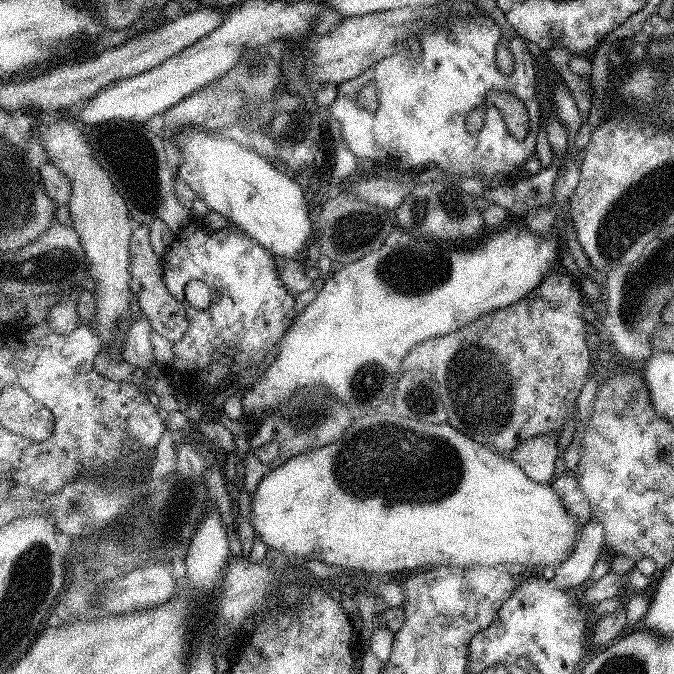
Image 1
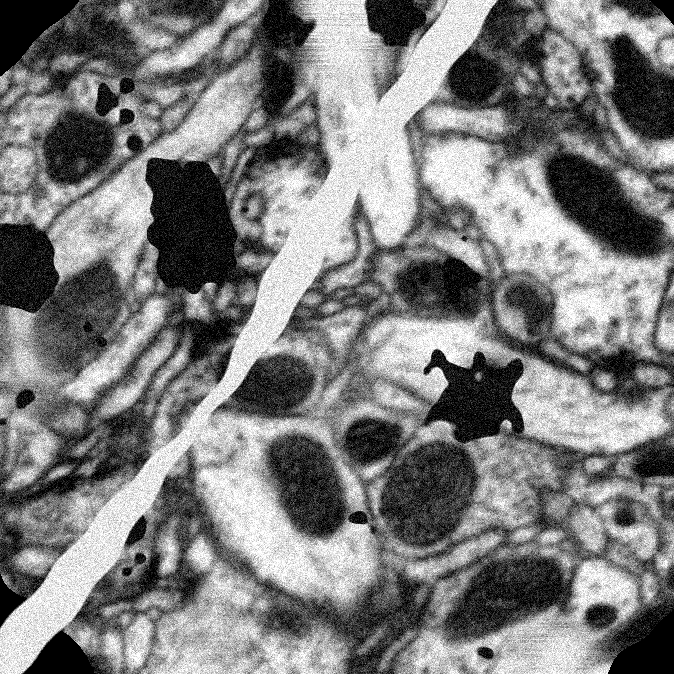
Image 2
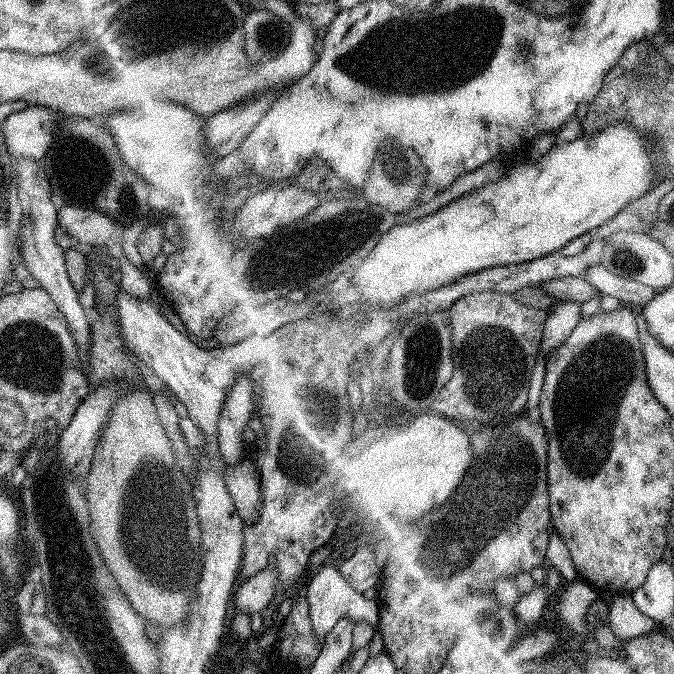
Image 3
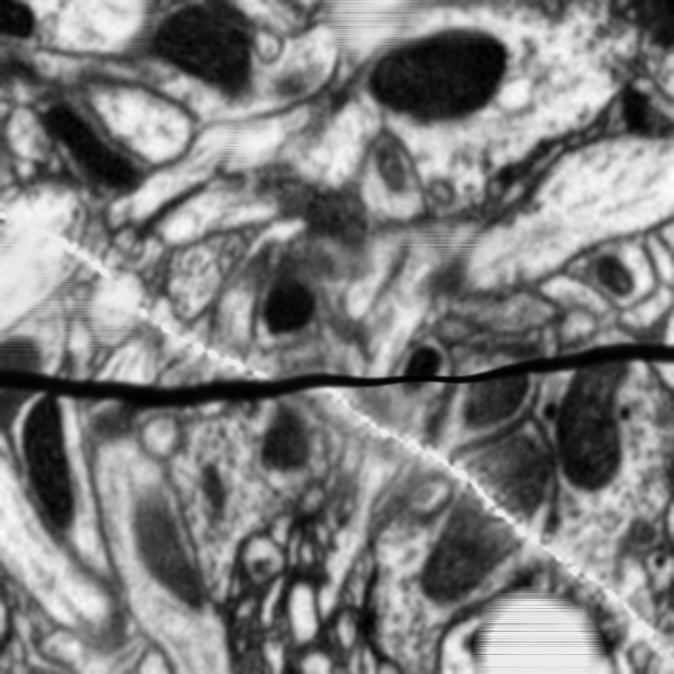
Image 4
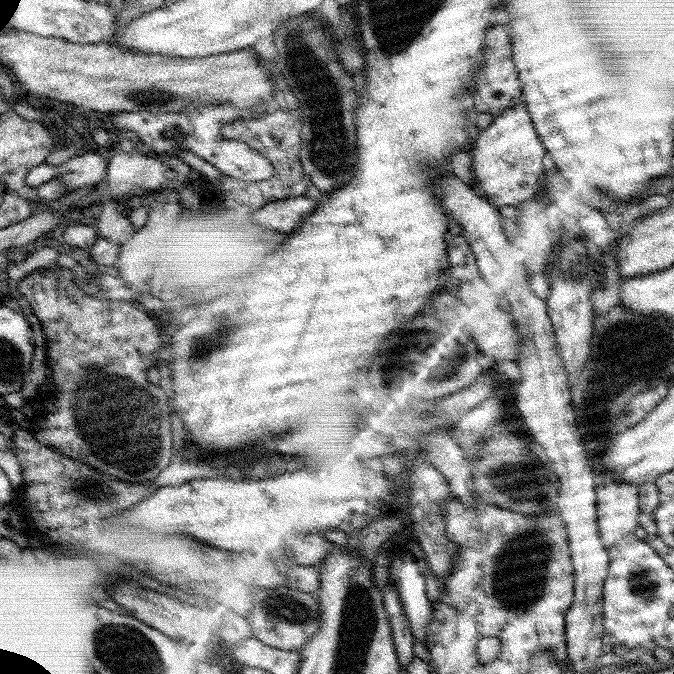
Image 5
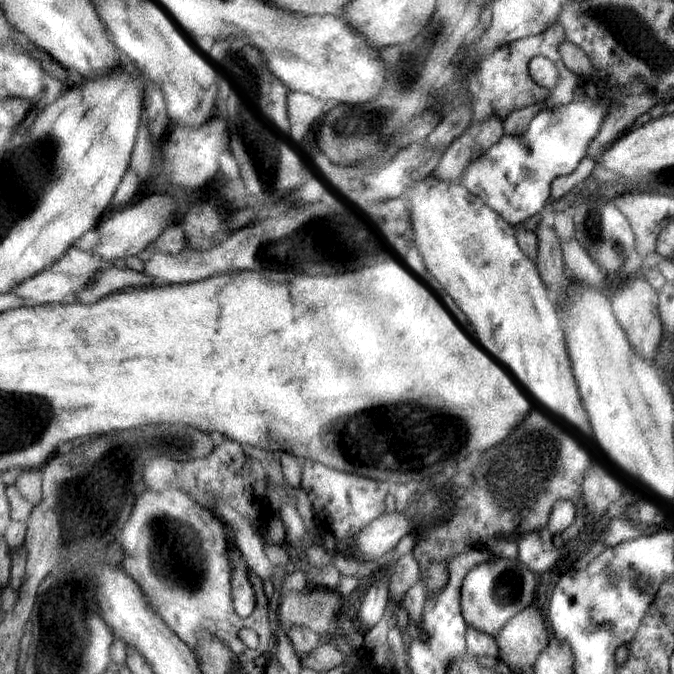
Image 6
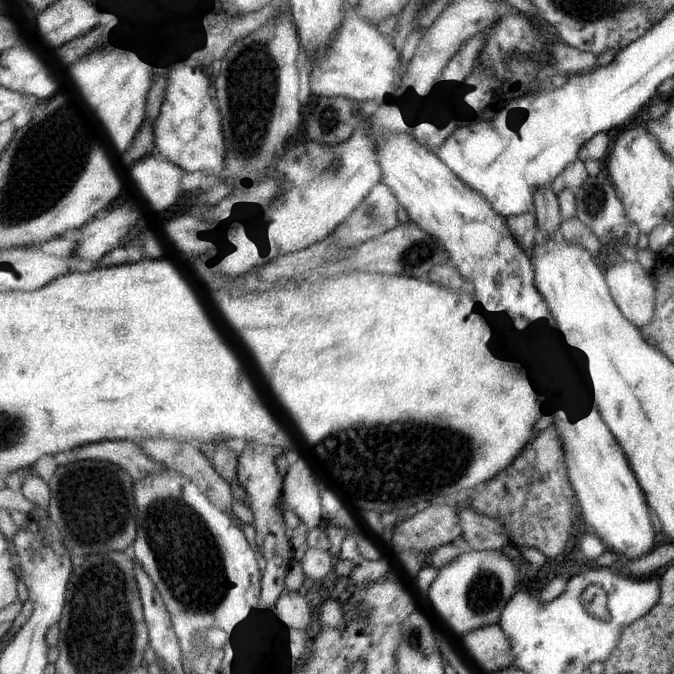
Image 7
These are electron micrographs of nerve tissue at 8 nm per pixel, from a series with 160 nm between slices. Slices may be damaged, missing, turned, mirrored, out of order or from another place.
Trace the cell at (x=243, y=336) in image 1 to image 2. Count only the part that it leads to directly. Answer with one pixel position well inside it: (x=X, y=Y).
(x=293, y=184)

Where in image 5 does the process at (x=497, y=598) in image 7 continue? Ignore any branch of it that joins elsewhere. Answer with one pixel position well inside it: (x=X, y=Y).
(x=1, y=348)

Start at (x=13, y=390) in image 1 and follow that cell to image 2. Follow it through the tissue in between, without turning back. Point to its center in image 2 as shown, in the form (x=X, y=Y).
(x=18, y=172)

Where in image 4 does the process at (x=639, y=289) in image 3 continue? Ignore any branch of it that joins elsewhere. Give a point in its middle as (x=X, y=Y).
(x=565, y=292)

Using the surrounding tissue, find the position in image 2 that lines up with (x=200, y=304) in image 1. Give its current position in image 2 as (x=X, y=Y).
(x=237, y=221)

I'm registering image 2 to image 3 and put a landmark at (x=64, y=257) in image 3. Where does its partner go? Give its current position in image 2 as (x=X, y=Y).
(x=203, y=78)

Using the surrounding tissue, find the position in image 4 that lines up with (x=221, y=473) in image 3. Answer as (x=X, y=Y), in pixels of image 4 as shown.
(x=200, y=431)

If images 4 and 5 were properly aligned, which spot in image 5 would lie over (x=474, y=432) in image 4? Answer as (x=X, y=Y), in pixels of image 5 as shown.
(x=184, y=429)

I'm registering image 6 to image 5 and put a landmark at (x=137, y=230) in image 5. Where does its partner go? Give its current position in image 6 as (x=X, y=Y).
(x=333, y=567)

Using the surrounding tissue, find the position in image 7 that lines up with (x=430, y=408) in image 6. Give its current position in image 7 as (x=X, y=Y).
(x=409, y=433)

